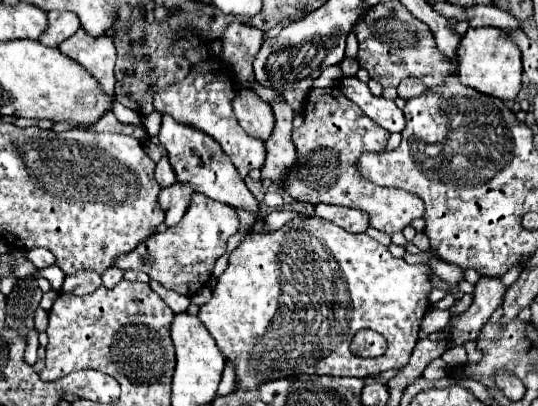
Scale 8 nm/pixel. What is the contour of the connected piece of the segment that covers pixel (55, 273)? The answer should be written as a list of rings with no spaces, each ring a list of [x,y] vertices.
[[[51,266],[51,268],[45,268],[45,270],[39,270],[39,274],[45,276],[51,282],[53,290],[59,290],[63,280],[65,280],[65,274],[63,274],[63,270],[59,266]]]

